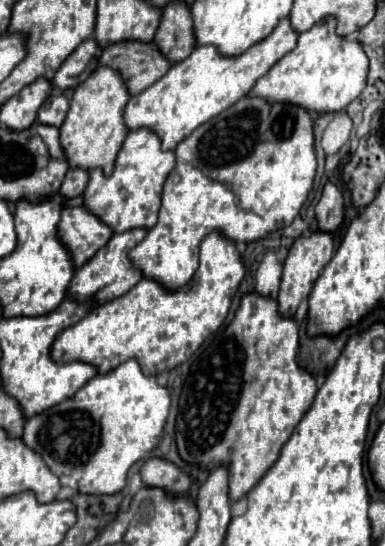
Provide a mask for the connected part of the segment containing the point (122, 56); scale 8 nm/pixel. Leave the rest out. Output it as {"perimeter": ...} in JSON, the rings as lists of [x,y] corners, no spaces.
{"perimeter":[[[118,42],[102,50],[98,66],[116,70],[126,82],[128,94],[136,96],[162,78],[172,64],[164,58],[154,42]]]}

